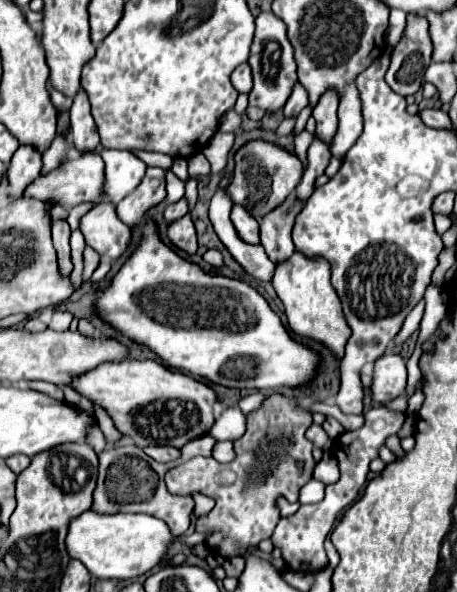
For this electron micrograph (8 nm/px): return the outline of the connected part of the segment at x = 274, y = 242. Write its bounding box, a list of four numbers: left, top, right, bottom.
[261,194,305,264]

